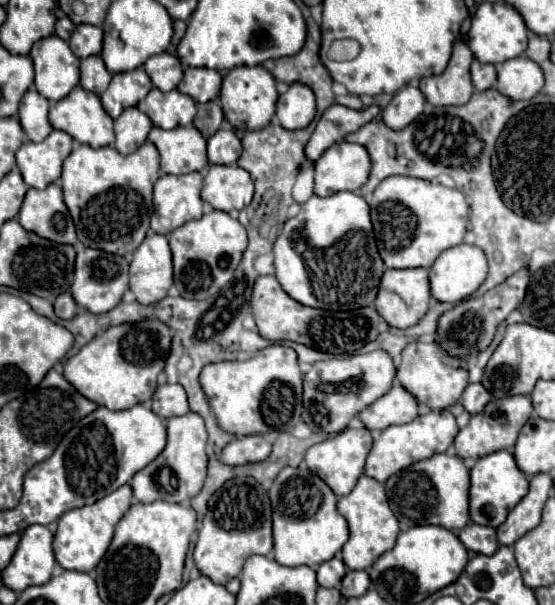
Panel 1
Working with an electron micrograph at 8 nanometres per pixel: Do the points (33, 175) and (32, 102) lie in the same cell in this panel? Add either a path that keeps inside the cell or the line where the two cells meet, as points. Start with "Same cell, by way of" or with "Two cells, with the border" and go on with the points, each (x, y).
Two cells, with the border (28, 140), (32, 142), (41, 142), (50, 135), (50, 132), (52, 132), (53, 129)

